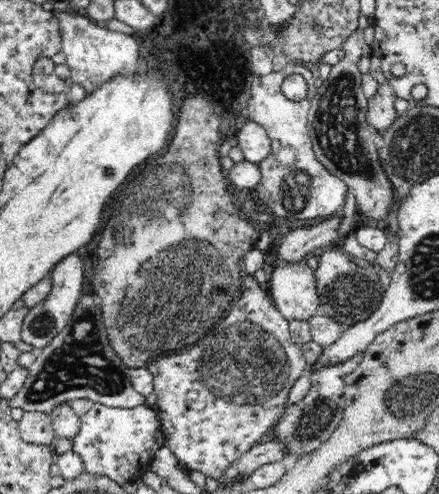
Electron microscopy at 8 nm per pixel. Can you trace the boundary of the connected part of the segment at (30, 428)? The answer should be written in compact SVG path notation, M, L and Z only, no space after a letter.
M24 412L17 421L19 434L24 441L50 446L56 441L51 417L42 412Z

